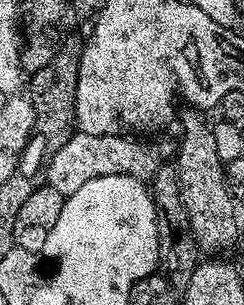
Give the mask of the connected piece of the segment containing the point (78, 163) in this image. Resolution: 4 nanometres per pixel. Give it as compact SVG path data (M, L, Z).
M75 132L64 144L64 148L53 151L49 155L50 167L46 170L45 181L56 192L68 195L76 192L88 180L96 180L100 176L132 176L143 180L155 177L154 173L162 166L162 150L154 140L143 140L138 136L113 134L112 136L88 136Z

